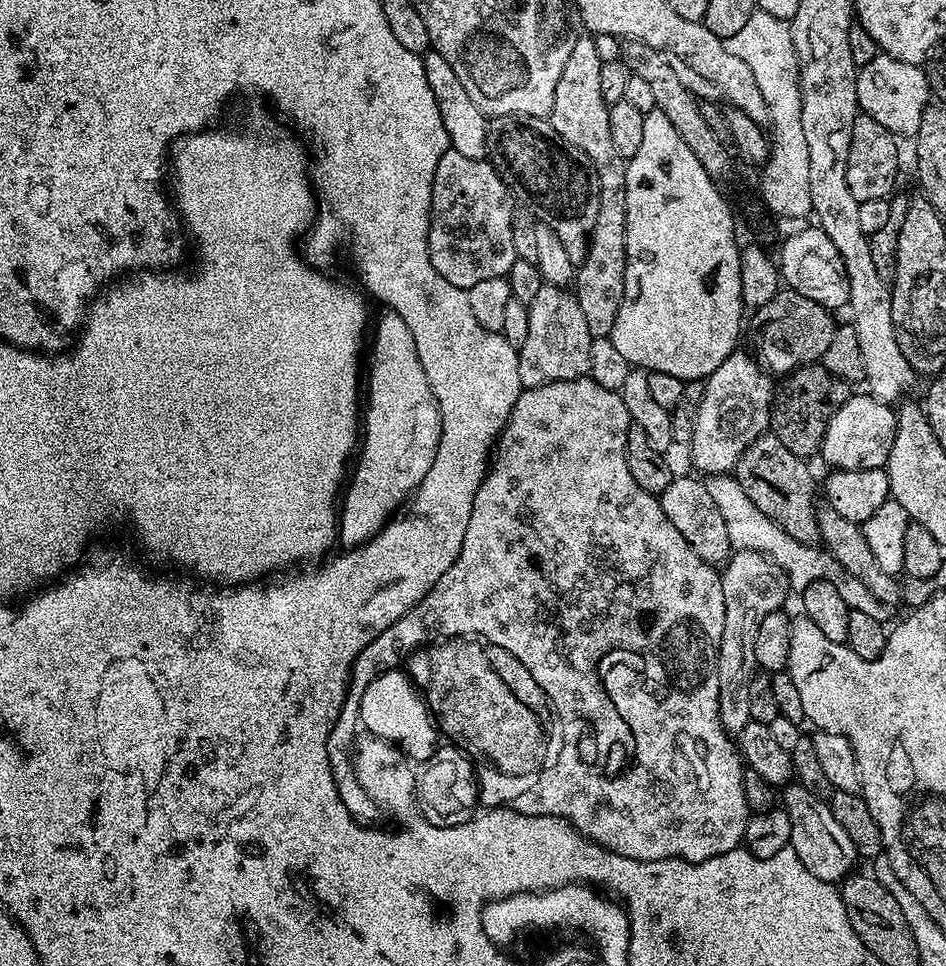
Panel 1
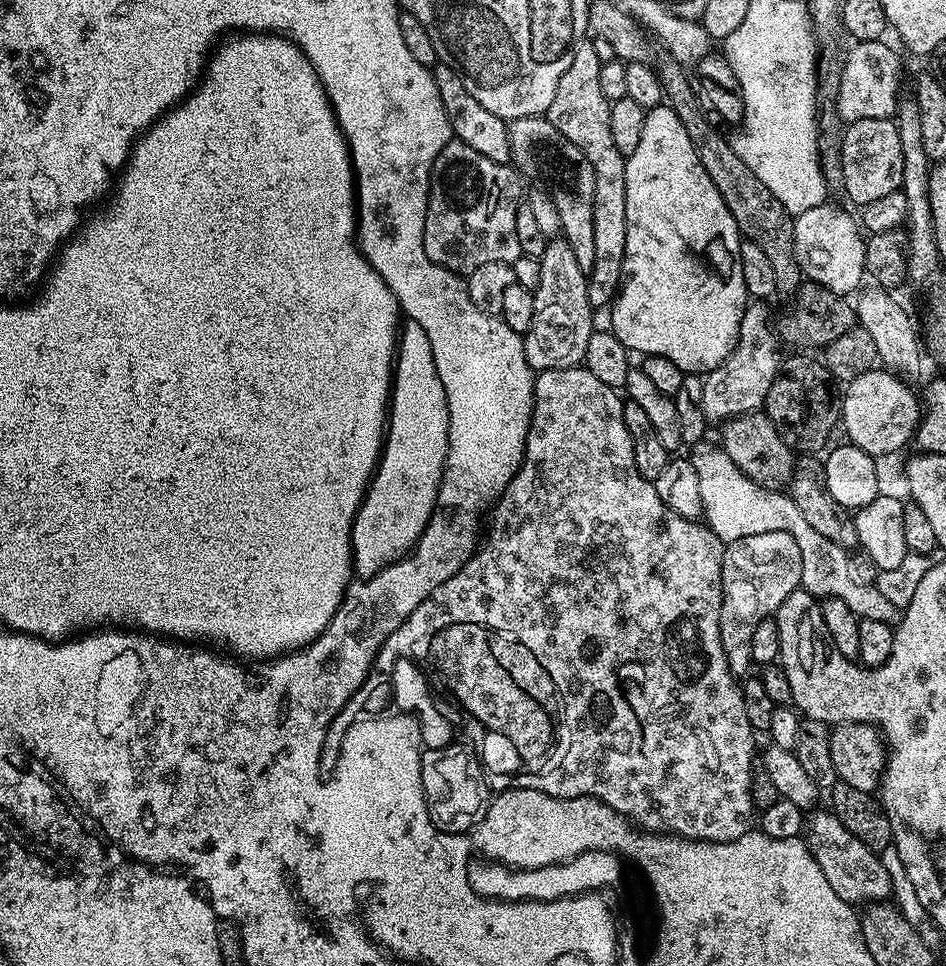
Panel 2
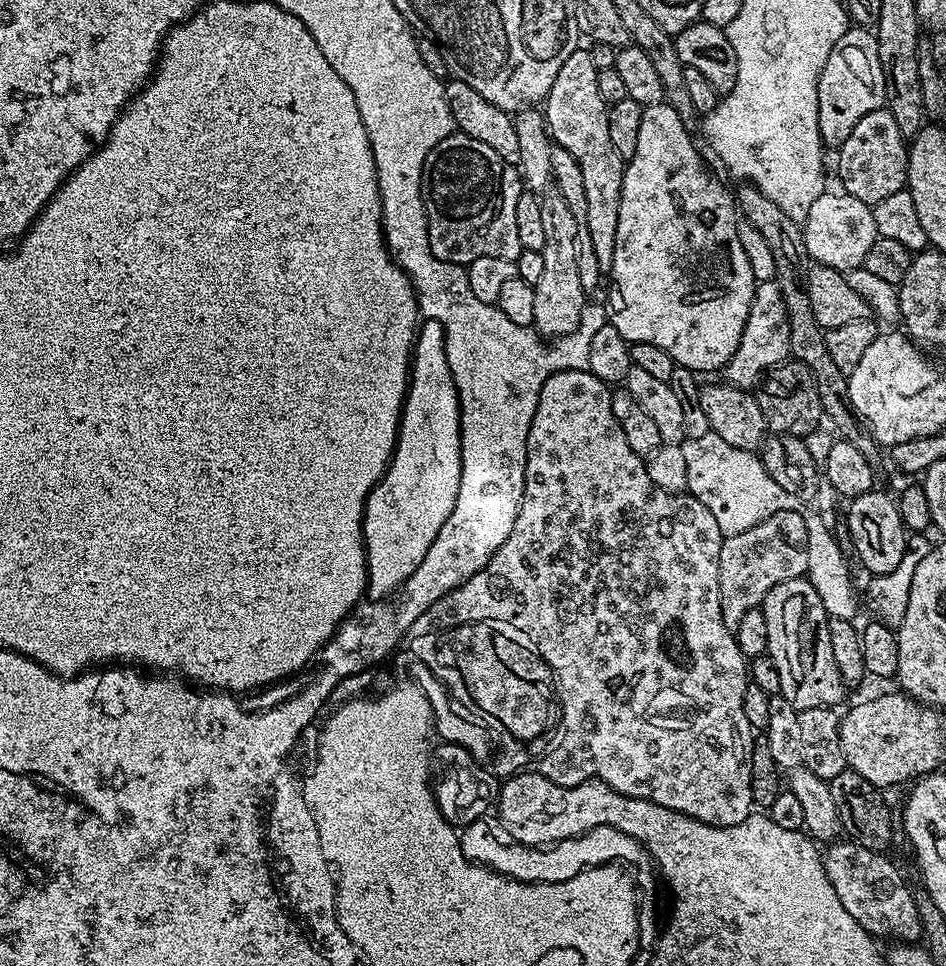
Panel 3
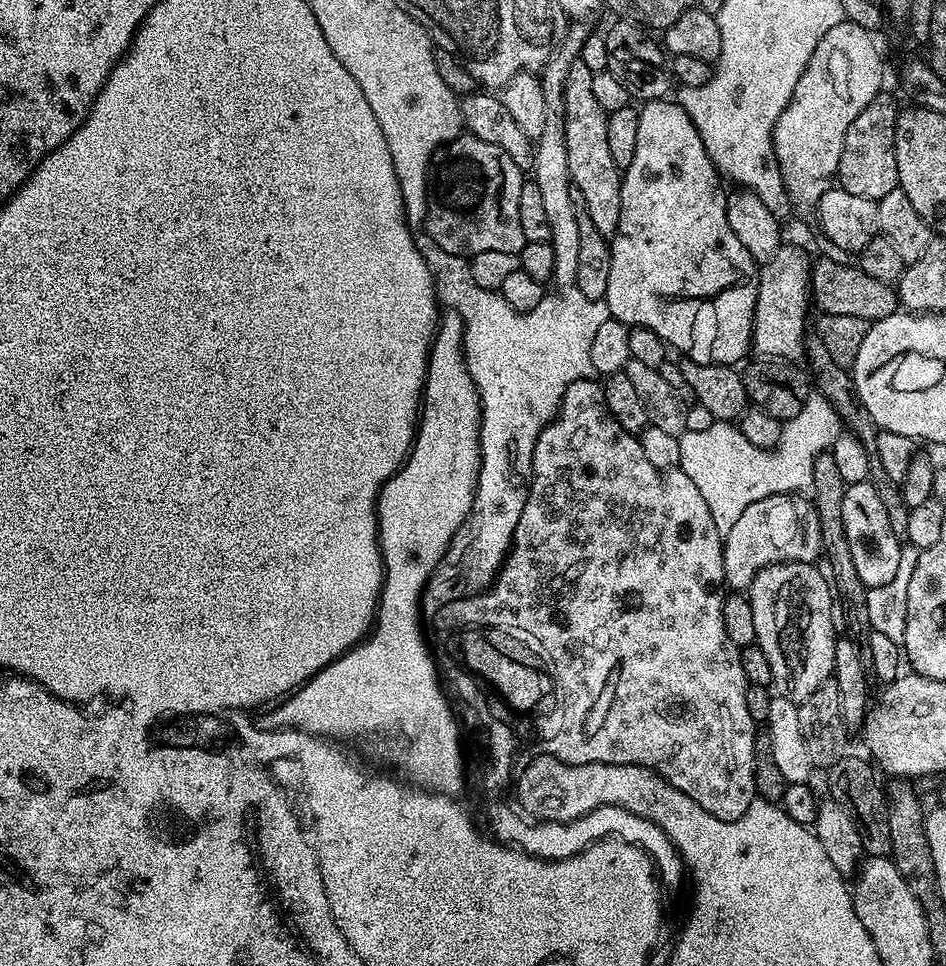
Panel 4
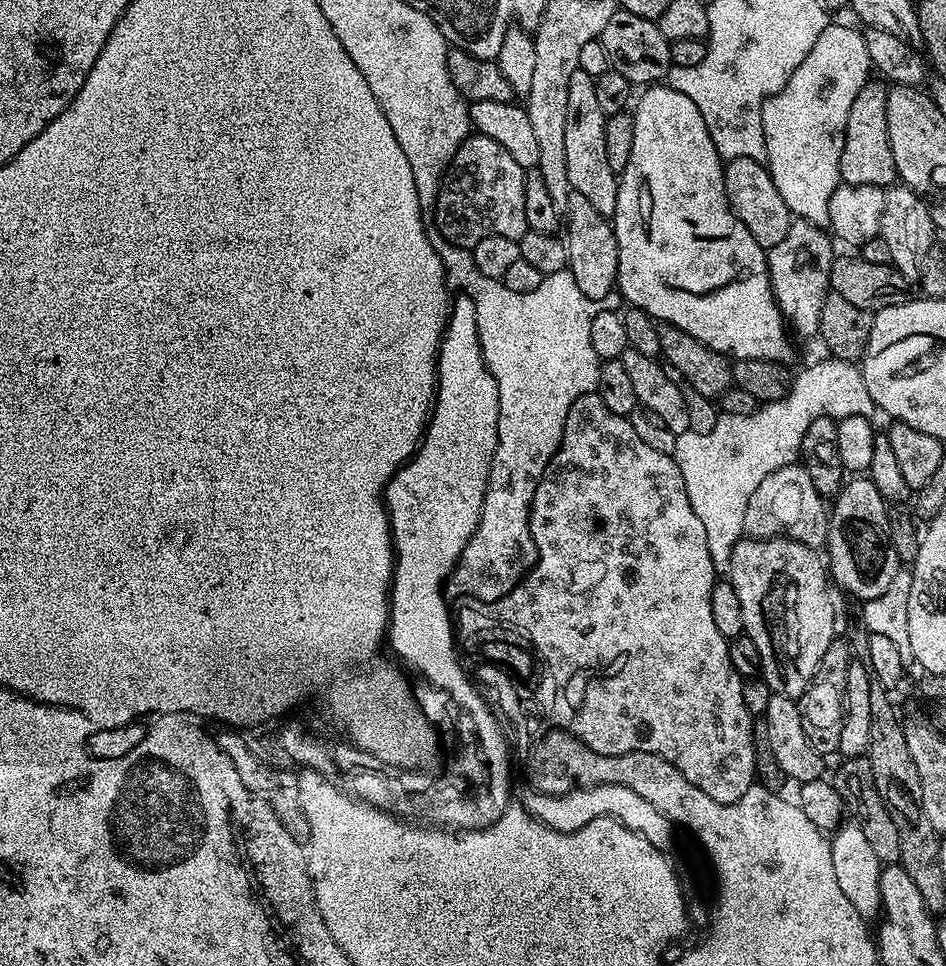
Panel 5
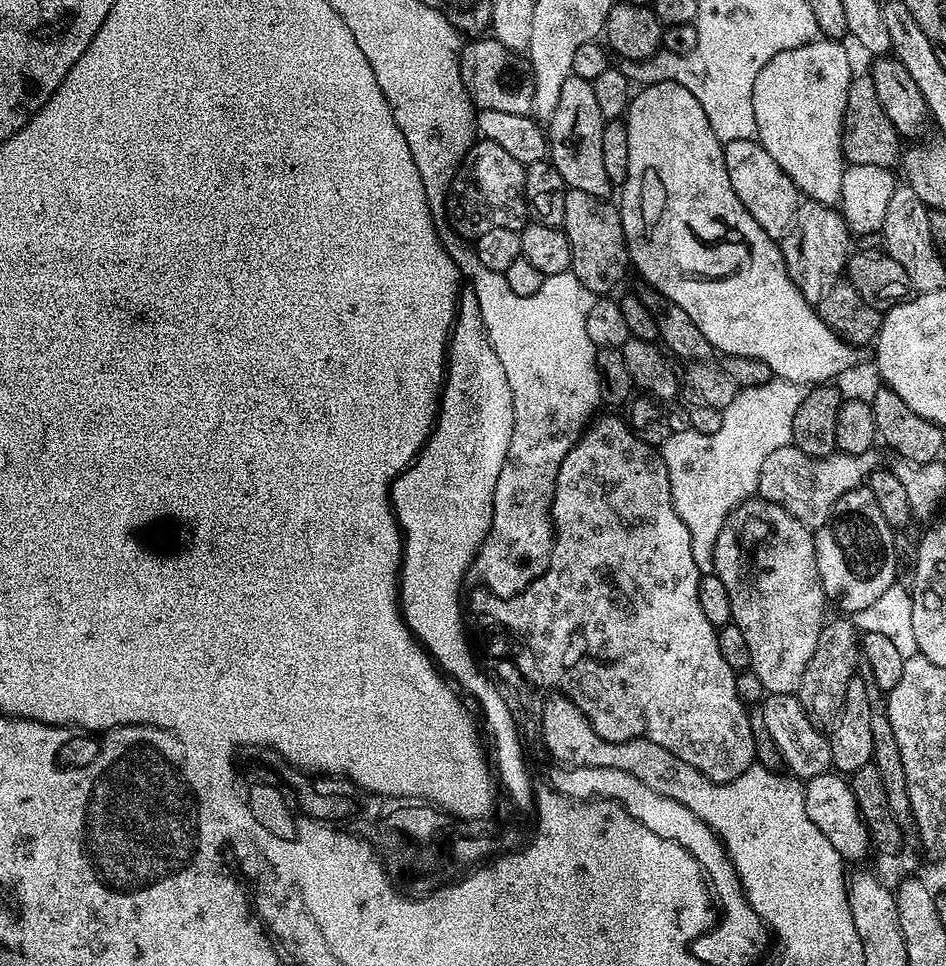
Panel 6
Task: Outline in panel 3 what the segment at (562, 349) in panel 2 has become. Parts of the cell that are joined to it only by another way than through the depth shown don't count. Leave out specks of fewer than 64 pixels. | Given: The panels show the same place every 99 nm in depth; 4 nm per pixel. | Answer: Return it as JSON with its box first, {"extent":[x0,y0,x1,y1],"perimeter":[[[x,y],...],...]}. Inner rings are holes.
{"extent":[534,190,586,337],"perimeter":[[[555,190],[543,193],[542,227],[546,233],[546,246],[542,254],[542,278],[538,278],[534,294],[534,328],[541,337],[569,336],[580,325],[586,303],[586,290],[582,278],[578,278],[578,226],[580,223],[570,214],[566,198]]]}

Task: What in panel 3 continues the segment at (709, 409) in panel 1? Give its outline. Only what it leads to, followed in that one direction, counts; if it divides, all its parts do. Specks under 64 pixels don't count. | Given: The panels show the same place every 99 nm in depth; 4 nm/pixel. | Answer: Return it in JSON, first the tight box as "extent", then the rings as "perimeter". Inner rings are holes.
{"extent":[723,280,790,389],"perimeter":[[[776,280],[759,281],[750,306],[748,321],[738,342],[738,350],[734,350],[731,358],[724,363],[723,379],[733,388],[755,389],[776,365],[789,359],[790,350],[790,326],[780,285]]]}

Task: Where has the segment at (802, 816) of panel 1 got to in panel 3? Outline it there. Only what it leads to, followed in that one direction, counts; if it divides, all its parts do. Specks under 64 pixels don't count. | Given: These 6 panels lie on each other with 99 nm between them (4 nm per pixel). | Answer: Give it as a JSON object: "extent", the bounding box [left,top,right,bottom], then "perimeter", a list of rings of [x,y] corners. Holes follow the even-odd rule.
{"extent":[823,838,922,942],"perimeter":[[[848,838],[837,839],[829,843],[827,848],[823,857],[824,869],[830,878],[830,886],[834,886],[834,894],[838,894],[838,902],[846,906],[846,914],[850,914],[850,918],[854,918],[858,926],[865,928],[874,938],[896,936],[892,938],[899,938],[904,942],[916,942],[921,939],[922,931],[913,893],[904,881],[903,874],[887,860],[889,857],[885,853],[866,850],[866,846],[857,844]]]}

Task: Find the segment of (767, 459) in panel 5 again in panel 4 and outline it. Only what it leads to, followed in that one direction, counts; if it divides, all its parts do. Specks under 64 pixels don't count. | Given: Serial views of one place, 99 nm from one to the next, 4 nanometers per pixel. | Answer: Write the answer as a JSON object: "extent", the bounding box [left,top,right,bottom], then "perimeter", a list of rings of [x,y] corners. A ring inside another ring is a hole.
{"extent":[678,394,842,534],"perimeter":[[[812,394],[794,418],[783,421],[776,452],[767,452],[764,449],[767,447],[761,446],[753,437],[741,434],[735,423],[714,422],[710,430],[680,433],[678,467],[694,486],[698,486],[702,498],[706,498],[706,506],[710,506],[714,526],[723,534],[742,518],[742,510],[746,510],[750,502],[758,502],[767,496],[803,493],[812,483],[812,468],[816,461],[831,449],[840,435],[842,421],[834,406],[824,395]]]}

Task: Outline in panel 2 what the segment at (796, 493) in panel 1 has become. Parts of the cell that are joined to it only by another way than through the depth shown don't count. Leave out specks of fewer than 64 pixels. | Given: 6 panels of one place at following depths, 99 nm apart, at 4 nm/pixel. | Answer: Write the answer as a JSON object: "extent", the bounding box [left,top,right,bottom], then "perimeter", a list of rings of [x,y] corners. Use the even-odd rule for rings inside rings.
{"extent":[719,411,794,490],"perimeter":[[[763,411],[748,412],[735,420],[725,420],[720,430],[719,443],[724,452],[730,454],[734,466],[738,466],[738,470],[746,474],[746,478],[771,490],[784,490],[791,485],[794,453],[786,446],[786,442],[782,442],[778,430],[774,430],[774,422],[770,422],[770,418]]]}

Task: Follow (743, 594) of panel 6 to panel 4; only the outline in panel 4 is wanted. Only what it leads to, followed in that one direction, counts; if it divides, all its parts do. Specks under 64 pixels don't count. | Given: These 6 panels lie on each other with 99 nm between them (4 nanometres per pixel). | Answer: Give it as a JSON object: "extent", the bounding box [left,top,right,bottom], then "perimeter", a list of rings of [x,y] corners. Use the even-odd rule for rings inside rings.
{"extent":[746,562,838,702],"perimeter":[[[786,562],[785,564],[767,564],[765,568],[757,572],[754,582],[746,589],[746,595],[750,602],[750,610],[754,610],[754,634],[756,635],[756,643],[760,645],[762,654],[766,654],[766,659],[770,661],[770,670],[772,671],[773,681],[778,685],[785,684],[786,695],[788,699],[797,702],[805,700],[810,694],[814,694],[814,690],[818,690],[818,686],[829,683],[830,677],[833,675],[834,669],[834,646],[836,645],[838,636],[837,633],[832,633],[832,600],[834,604],[834,592],[830,587],[830,580],[827,575],[824,576],[816,569],[815,563],[803,564],[802,562]]]}

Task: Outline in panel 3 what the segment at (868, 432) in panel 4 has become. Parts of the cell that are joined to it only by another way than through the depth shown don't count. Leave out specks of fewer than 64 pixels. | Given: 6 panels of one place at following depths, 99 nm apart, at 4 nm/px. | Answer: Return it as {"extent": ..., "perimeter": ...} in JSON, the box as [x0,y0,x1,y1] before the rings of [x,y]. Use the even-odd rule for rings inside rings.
{"extent":[734,184,882,471],"perimeter":[[[751,184],[739,185],[735,189],[734,200],[741,217],[750,223],[770,245],[774,252],[774,260],[777,273],[777,283],[786,302],[788,325],[790,326],[790,354],[797,362],[804,364],[814,374],[815,385],[818,388],[821,413],[832,422],[831,427],[843,440],[850,441],[870,464],[872,471],[881,471],[882,448],[875,439],[862,427],[856,412],[852,409],[848,394],[847,373],[840,371],[838,366],[831,361],[830,352],[826,349],[825,331],[818,326],[814,316],[813,306],[810,303],[808,292],[808,270],[810,261],[808,251],[805,248],[803,231],[799,223],[783,213],[782,208],[766,198]]]}

